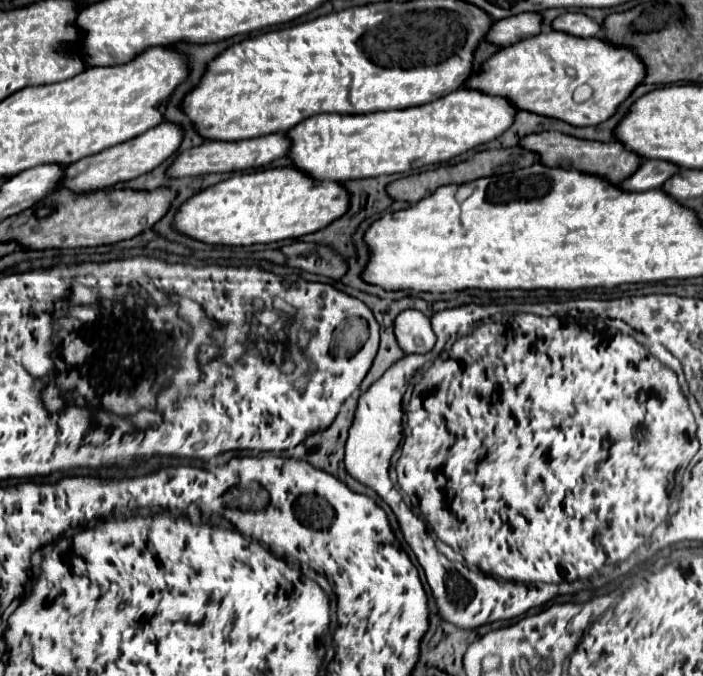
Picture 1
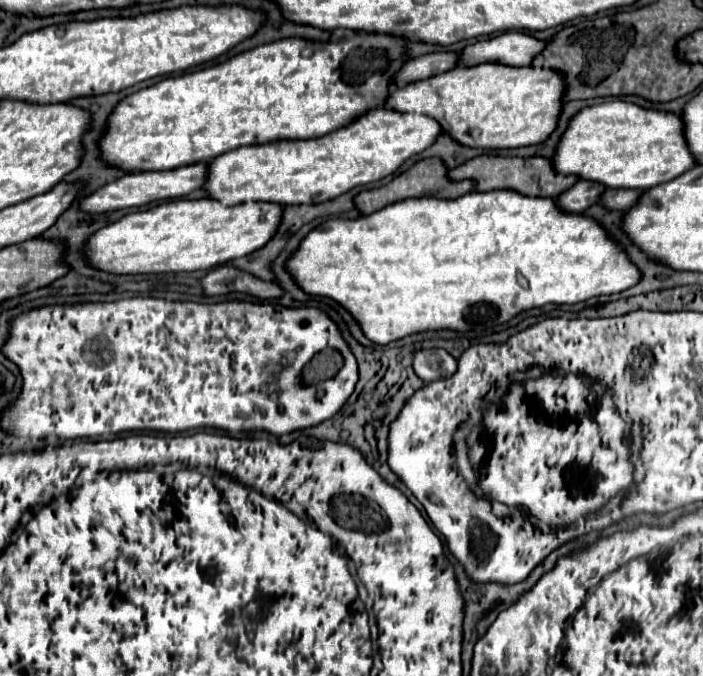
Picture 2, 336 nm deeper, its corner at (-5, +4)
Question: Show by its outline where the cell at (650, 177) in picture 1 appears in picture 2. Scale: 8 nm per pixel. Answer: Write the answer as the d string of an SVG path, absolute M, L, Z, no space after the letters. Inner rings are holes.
M576 181L570 189L558 195L556 205L564 213L582 213L590 205L598 203L598 197L602 195L604 187L590 181Z

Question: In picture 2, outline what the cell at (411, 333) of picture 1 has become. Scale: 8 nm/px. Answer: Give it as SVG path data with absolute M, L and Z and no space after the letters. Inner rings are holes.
M428 349L414 355L414 371L424 383L448 379L456 373L456 367L456 359L444 349Z

